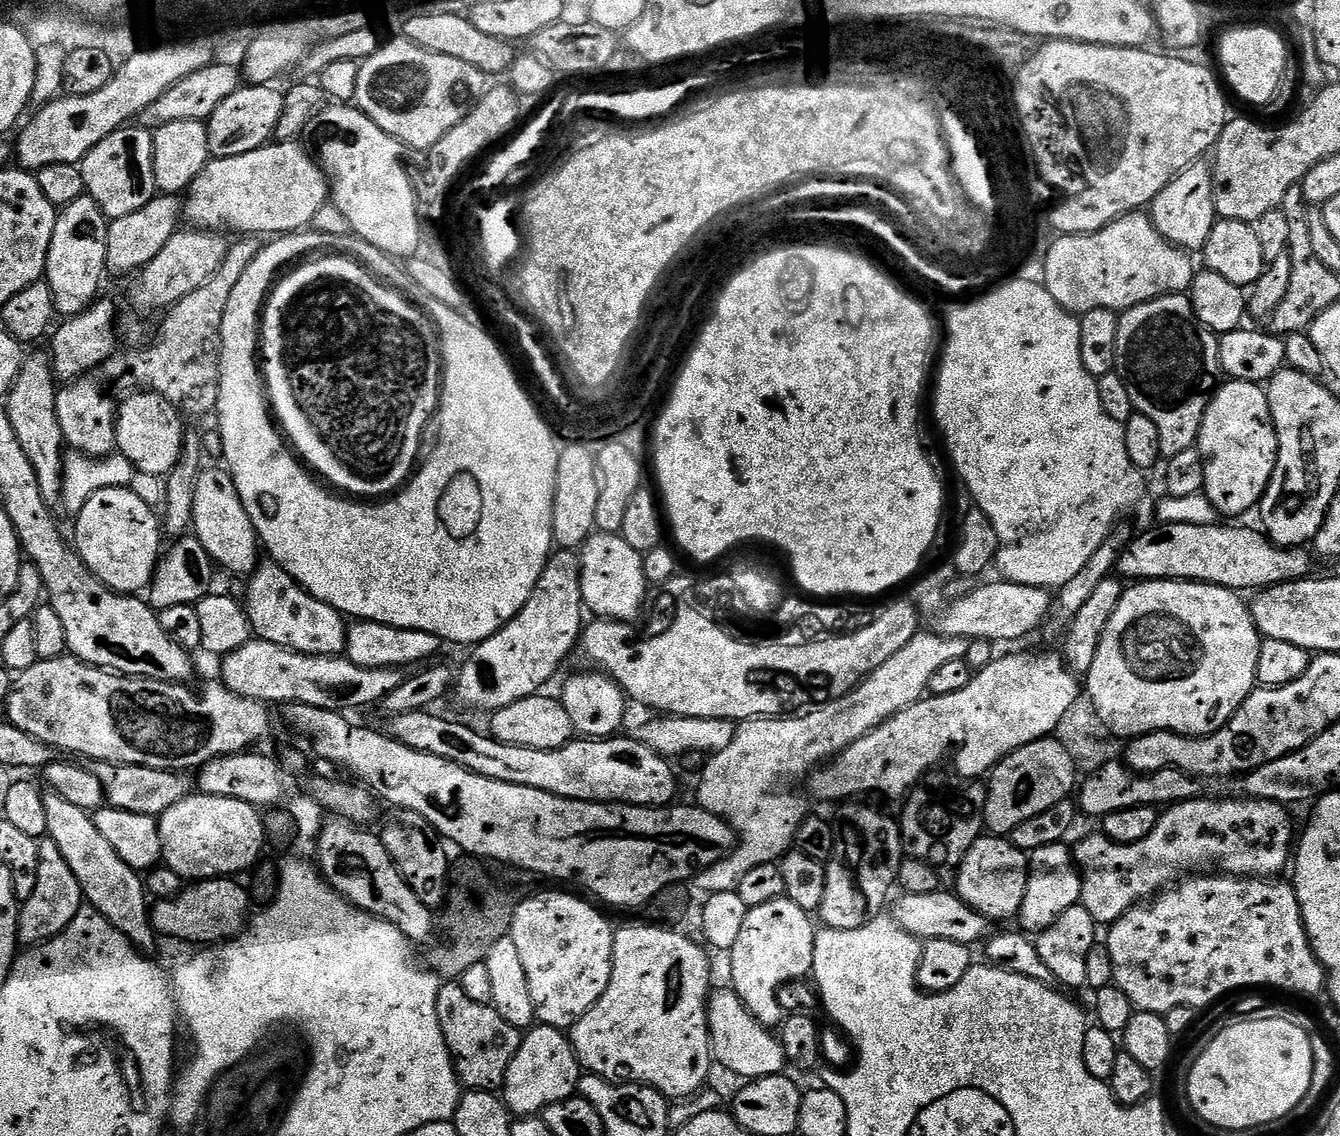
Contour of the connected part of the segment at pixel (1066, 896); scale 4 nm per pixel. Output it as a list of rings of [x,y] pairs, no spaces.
[[[1061,842],[1054,846],[1042,846],[1042,850],[1034,850],[1028,857],[1026,898],[1022,898],[1018,917],[1019,927],[1025,933],[1039,934],[1046,931],[1054,926],[1054,922],[1058,922],[1058,918],[1062,918],[1062,914],[1066,914],[1066,910],[1070,910],[1070,906],[1080,903],[1080,869],[1076,867],[1073,849],[1066,845]]]

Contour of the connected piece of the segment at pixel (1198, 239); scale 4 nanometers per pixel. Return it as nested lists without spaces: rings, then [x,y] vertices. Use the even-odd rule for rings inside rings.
[[[1207,163],[1192,164],[1182,174],[1178,174],[1152,199],[1150,205],[1152,224],[1162,234],[1162,238],[1182,248],[1189,254],[1199,253],[1206,246],[1206,238],[1210,238],[1210,230],[1218,219],[1214,206],[1214,182],[1212,169]]]

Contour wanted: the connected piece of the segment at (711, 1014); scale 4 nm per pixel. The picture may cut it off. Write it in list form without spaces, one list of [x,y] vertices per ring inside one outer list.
[[[717,987],[708,997],[708,1033],[712,1043],[712,1059],[728,1072],[744,1076],[745,1081],[778,1076],[785,1071],[786,1061],[779,1039],[771,1027],[762,1025],[733,992],[731,987]]]

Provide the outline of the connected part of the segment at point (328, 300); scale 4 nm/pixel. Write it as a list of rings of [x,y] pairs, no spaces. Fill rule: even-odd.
[[[341,256],[312,258],[293,267],[268,293],[262,309],[262,323],[258,328],[258,352],[262,357],[262,383],[275,423],[282,429],[295,455],[321,481],[329,480],[324,482],[333,489],[344,488],[350,490],[349,493],[354,496],[360,494],[362,496],[359,497],[362,498],[382,498],[395,493],[411,477],[416,467],[416,455],[420,452],[420,437],[432,416],[432,393],[429,390],[442,378],[438,337],[428,317],[416,305],[405,300],[401,293],[392,288],[383,287],[376,277],[371,276],[361,264],[355,264],[353,260]]]

